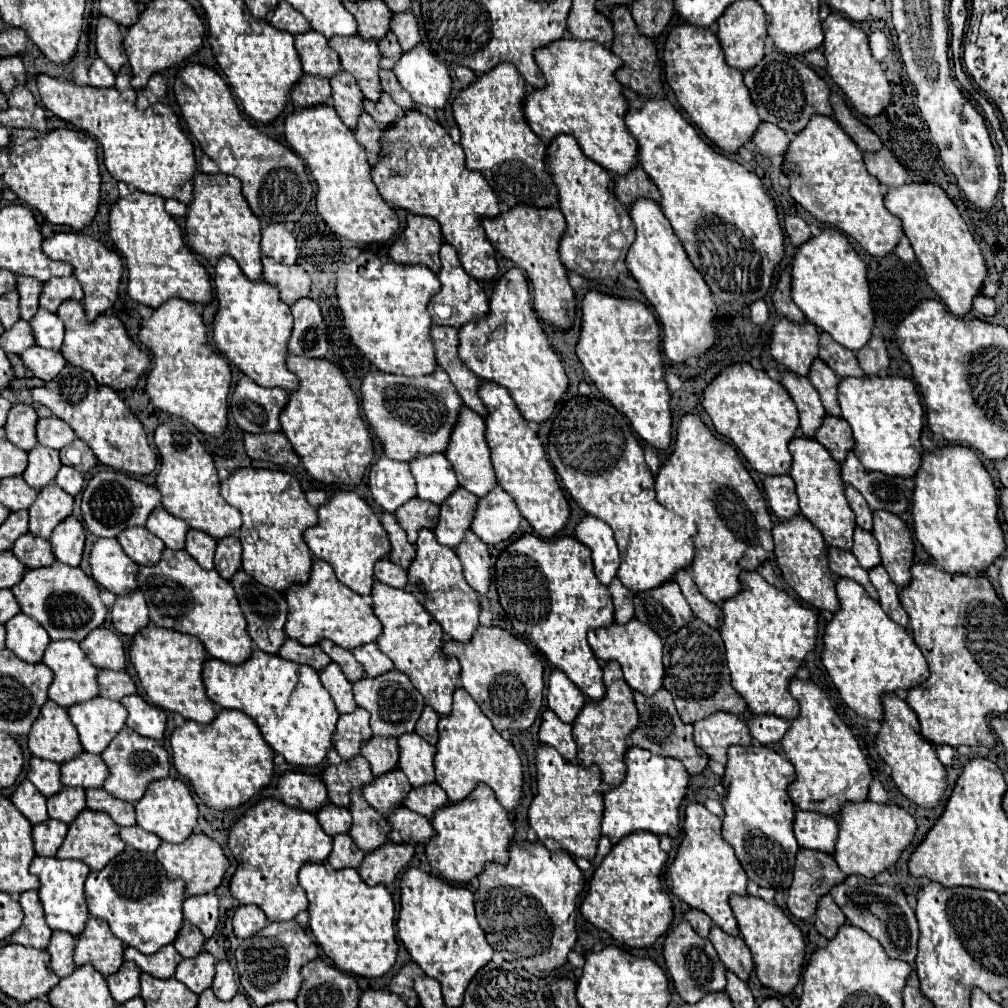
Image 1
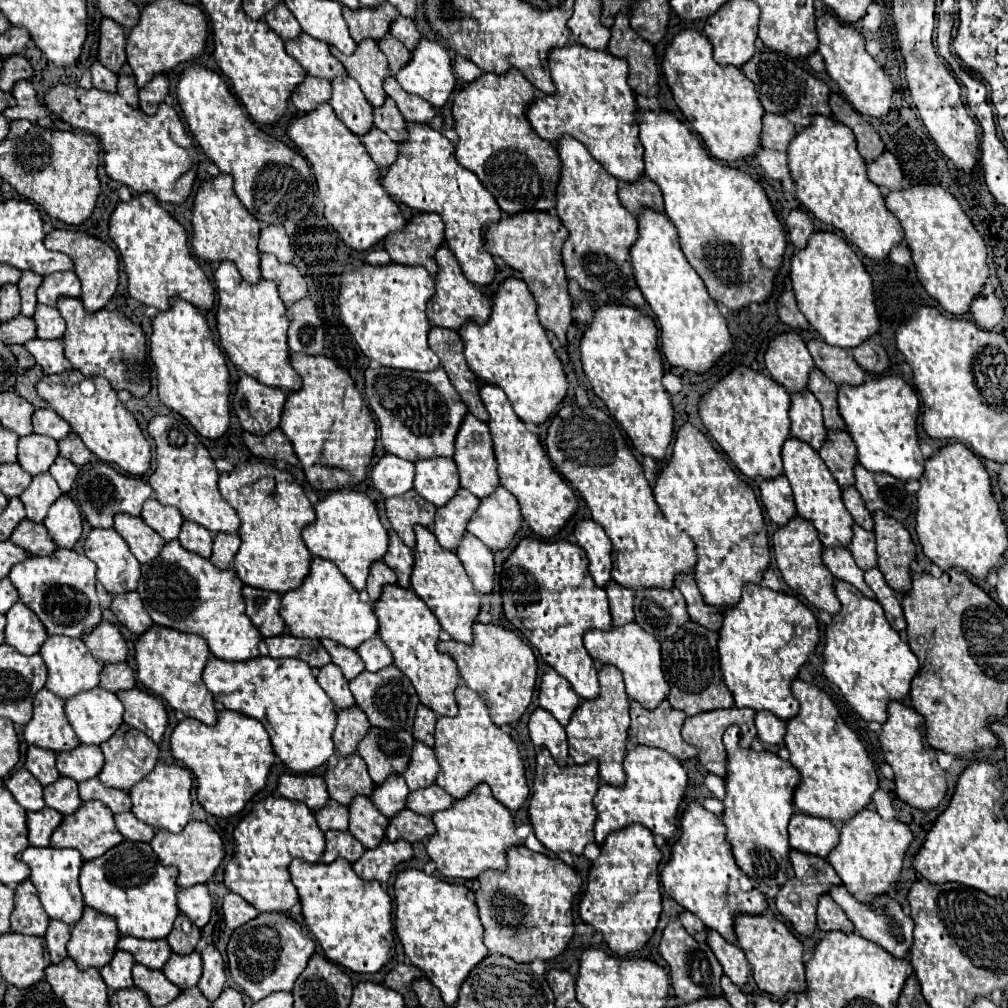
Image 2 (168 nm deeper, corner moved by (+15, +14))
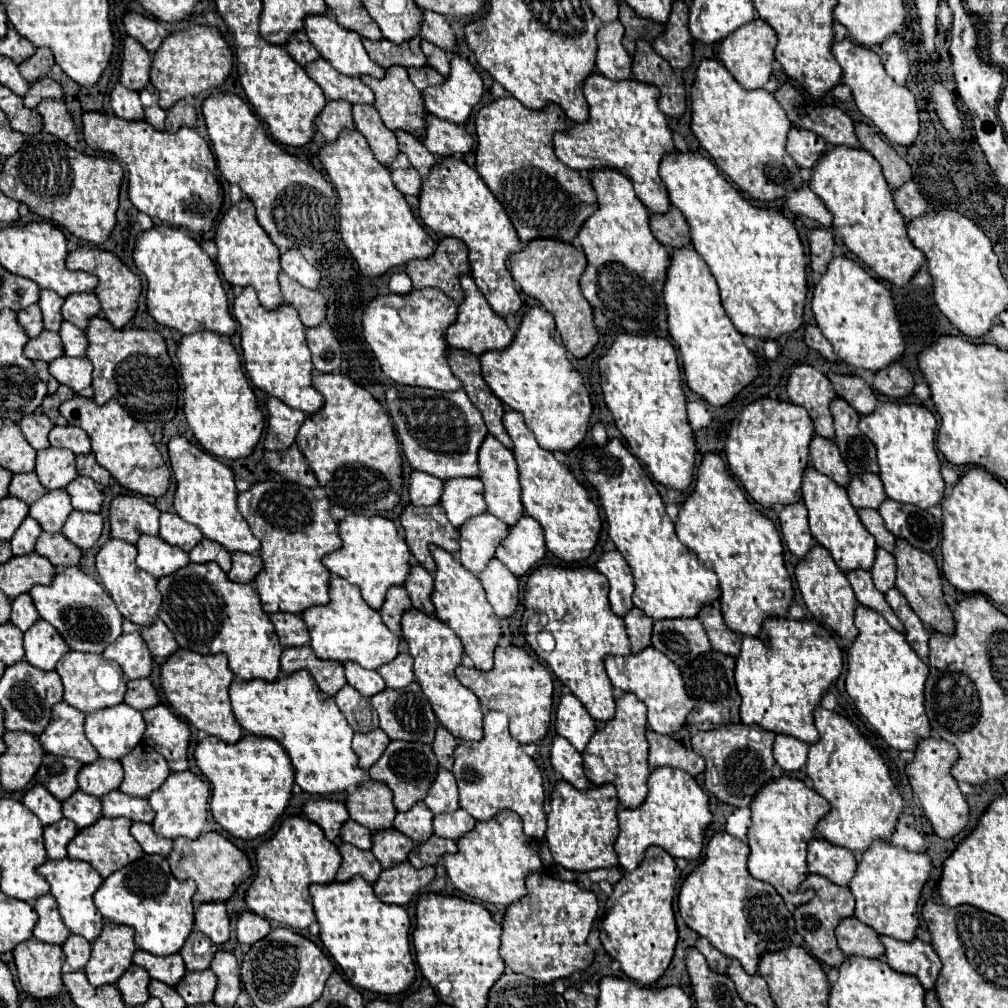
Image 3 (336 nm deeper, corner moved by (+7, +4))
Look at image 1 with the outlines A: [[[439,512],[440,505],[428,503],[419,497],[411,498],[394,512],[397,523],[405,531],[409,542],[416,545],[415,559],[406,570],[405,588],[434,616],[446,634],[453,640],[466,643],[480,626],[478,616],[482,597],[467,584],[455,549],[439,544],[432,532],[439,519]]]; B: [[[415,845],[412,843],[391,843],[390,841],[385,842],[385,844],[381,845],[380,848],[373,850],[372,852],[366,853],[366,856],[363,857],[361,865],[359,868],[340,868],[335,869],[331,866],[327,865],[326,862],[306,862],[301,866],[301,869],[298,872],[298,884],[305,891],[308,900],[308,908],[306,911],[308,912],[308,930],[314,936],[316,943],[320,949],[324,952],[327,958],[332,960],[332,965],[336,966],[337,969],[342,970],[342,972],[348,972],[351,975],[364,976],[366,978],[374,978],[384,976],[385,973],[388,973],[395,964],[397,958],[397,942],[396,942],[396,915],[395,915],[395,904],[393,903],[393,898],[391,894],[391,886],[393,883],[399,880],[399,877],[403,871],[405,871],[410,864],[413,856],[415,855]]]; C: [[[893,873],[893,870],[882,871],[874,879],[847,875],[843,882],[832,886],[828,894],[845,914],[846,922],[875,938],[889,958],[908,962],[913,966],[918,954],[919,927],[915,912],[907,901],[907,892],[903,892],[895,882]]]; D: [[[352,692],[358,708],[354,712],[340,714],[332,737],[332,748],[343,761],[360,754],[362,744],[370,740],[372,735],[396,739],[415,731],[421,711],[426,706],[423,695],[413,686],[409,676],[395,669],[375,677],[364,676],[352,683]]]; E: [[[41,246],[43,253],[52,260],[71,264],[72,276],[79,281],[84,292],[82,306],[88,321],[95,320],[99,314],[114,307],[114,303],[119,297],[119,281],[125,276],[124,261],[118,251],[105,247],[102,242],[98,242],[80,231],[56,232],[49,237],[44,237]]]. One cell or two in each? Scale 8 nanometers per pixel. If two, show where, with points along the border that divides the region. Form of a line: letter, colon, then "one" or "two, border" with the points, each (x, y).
A: two, border (431, 529), (422, 527), (417, 533), (416, 544)
B: two, border (358, 869), (358, 874), (370, 885), (382, 883), (389, 886)
C: one
D: two, border (358, 707), (362, 707), (369, 716), (369, 727), (372, 734)
E: one

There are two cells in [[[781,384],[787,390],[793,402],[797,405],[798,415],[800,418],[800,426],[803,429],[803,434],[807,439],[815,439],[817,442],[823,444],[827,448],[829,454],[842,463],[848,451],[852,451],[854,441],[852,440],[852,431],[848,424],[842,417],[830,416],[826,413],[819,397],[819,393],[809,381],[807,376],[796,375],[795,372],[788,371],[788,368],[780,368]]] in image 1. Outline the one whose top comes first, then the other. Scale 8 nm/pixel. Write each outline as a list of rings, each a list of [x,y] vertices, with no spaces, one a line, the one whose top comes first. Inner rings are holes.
[[[780,368],[781,384],[797,405],[800,426],[807,439],[814,439],[815,432],[821,427],[825,408],[819,393],[807,376],[796,375],[788,368]]]
[[[826,413],[823,417],[821,427],[815,432],[814,439],[827,448],[829,454],[842,463],[848,451],[852,451],[854,441],[852,431],[842,417],[830,416]]]

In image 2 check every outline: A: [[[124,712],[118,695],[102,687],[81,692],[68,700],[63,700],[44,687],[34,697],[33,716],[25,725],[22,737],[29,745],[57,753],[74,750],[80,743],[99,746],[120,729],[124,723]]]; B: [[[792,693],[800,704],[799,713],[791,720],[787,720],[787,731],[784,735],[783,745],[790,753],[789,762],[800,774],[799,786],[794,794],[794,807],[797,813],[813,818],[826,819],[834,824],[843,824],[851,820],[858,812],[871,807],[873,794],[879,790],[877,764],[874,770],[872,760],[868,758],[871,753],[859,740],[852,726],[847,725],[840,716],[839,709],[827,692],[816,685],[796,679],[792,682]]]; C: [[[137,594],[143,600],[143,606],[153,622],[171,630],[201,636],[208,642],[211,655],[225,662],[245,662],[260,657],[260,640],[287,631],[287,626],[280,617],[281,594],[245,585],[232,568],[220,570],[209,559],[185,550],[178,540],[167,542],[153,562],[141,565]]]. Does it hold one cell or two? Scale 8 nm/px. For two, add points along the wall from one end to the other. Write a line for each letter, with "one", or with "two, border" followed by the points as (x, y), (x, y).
A: two, border (66, 700), (64, 702), (64, 713), (72, 731), (80, 742)
B: one
C: two, border (245, 585), (241, 589), (245, 613), (263, 637)

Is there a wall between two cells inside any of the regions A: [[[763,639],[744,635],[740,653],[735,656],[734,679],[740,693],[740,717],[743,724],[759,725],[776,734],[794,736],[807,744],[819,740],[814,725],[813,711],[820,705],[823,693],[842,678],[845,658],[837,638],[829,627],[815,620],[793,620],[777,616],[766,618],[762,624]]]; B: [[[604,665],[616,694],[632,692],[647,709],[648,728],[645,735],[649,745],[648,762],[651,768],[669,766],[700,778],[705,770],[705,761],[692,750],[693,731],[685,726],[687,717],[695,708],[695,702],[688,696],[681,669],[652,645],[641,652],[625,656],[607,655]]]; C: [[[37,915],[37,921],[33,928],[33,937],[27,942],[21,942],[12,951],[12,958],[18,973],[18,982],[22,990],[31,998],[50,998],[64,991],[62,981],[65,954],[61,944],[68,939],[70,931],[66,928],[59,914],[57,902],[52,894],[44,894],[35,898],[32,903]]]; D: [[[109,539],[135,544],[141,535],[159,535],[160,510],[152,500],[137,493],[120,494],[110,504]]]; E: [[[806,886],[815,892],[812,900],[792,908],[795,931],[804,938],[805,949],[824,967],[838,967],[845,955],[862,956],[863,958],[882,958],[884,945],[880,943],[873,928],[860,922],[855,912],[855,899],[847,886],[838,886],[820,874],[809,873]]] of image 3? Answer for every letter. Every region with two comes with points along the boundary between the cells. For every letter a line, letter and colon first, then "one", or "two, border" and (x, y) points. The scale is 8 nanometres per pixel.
A: one
B: two, border (684, 725), (670, 733), (659, 733), (648, 728)
C: two, border (32, 937), (40, 941), (60, 945)
D: one
E: two, border (852, 915), (842, 917), (834, 929), (837, 946), (845, 954)

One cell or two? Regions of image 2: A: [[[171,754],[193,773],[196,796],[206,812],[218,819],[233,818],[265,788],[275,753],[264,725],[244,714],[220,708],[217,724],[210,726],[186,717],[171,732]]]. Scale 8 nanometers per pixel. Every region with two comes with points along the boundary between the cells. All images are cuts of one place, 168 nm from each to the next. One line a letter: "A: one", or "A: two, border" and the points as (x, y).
A: one

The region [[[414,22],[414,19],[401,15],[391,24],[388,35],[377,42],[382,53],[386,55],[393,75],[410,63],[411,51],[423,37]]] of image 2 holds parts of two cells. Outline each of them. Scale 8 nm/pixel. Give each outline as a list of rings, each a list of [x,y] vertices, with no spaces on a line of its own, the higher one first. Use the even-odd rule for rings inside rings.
[[[401,15],[391,24],[389,32],[392,37],[397,38],[410,51],[413,51],[417,47],[417,43],[423,37],[414,22],[414,19]]]
[[[389,33],[377,43],[382,53],[386,55],[393,75],[396,75],[397,71],[410,63],[412,59],[411,51]]]

